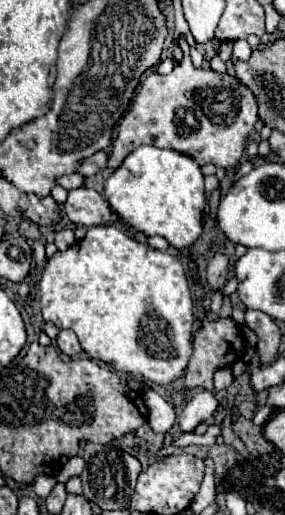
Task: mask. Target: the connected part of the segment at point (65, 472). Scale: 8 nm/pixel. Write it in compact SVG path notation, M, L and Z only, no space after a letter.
M81 456L69 458L69 460L65 462L65 466L61 468L61 472L57 474L57 480L59 480L59 482L67 482L71 476L81 474L81 464L83 464L83 462L85 462L85 460L83 460Z

